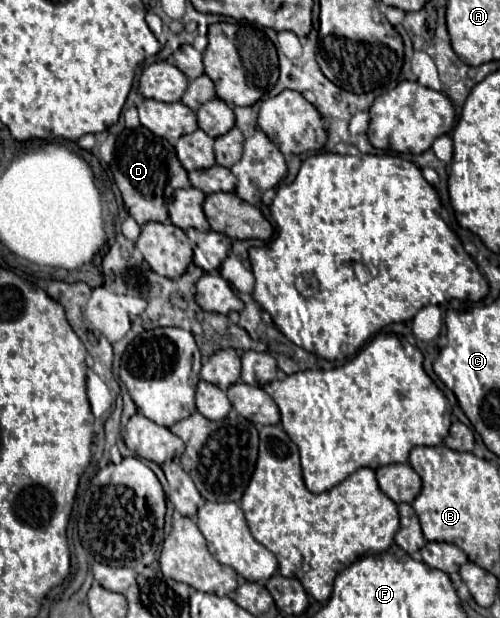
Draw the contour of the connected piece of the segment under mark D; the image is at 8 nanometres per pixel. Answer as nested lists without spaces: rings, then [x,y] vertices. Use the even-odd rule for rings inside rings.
[[[144,127],[136,129],[124,129],[116,139],[116,151],[114,161],[110,163],[114,181],[122,193],[124,205],[130,213],[130,217],[138,225],[146,225],[150,221],[168,223],[168,209],[166,209],[166,185],[190,185],[186,169],[180,165],[174,147],[162,139],[150,133]]]

